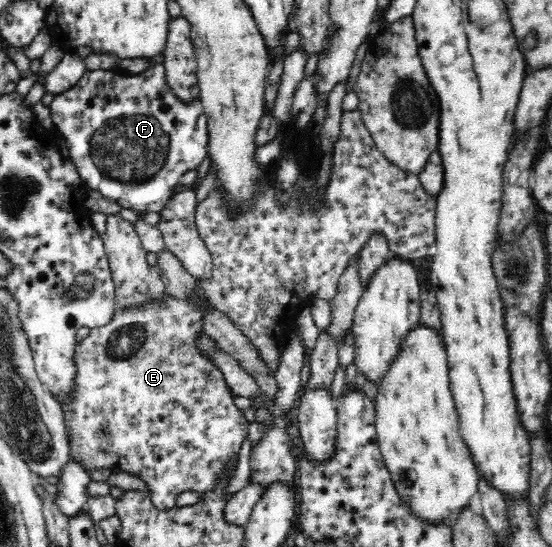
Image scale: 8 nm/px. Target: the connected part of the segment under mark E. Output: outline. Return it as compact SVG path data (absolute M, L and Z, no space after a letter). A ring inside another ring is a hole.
M358 109L352 111L352 113L343 113L341 116L340 135L338 135L338 139L331 151L327 182L325 183L326 185L322 185L322 197L317 200L317 206L314 208L315 195L313 194L317 185L314 182L314 174L316 174L318 165L320 165L321 150L314 151L310 147L312 147L312 143L318 139L319 135L320 128L316 128L316 124L312 121L306 124L304 129L297 127L296 115L293 115L290 111L289 124L285 125L284 129L284 151L281 152L280 156L272 159L270 165L264 165L260 169L260 177L255 181L257 195L253 196L253 199L248 200L247 203L240 203L239 206L232 207L227 201L227 189L222 183L218 183L218 186L214 187L206 195L206 199L200 201L196 209L196 223L202 240L206 242L206 246L210 250L213 264L212 271L208 276L195 278L192 294L186 294L183 298L176 298L175 295L169 294L168 291L164 290L163 294L155 295L155 298L148 299L143 304L132 304L128 307L116 308L112 319L107 324L90 328L88 337L80 341L80 343L76 343L75 362L76 368L78 368L78 373L76 373L76 395L72 405L67 406L64 417L69 437L69 455L80 457L90 467L91 471L109 469L112 472L122 471L141 477L142 481L146 483L152 502L162 510L176 505L175 499L177 495L184 491L196 491L199 493L216 491L216 487L222 485L224 478L227 478L228 475L233 475L236 469L234 469L232 463L236 462L244 441L249 439L249 421L242 415L242 409L234 403L234 392L230 389L222 370L214 362L214 358L210 354L202 352L202 348L200 348L201 336L206 335L204 331L204 315L208 315L208 311L219 311L221 314L224 314L224 317L239 331L240 335L244 336L249 345L257 351L257 356L265 365L267 371L270 374L275 374L278 371L278 367L280 367L283 350L290 345L291 339L294 338L293 334L296 333L296 318L299 317L300 311L312 307L312 303L316 299L331 301L336 297L337 283L349 257L359 253L364 242L374 230L382 230L386 234L388 247L393 255L414 261L418 258L426 257L434 250L436 244L435 217L437 197L428 194L428 191L423 187L423 183L420 182L420 178L416 174L401 170L397 165L390 163L376 149L371 133L362 123L362 117L360 117ZM285 158L291 158L295 162L297 174L290 189L279 190L281 185L276 177L279 175L280 163ZM284 195L289 195L289 199L284 200Z

